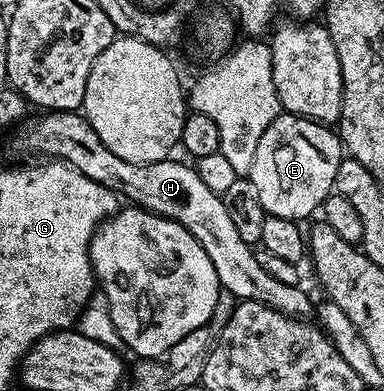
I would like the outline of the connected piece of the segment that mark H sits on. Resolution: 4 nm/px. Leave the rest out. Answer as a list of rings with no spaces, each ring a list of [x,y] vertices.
[[[48,111],[41,115],[44,115],[41,119],[33,118],[23,128],[25,131],[20,135],[22,150],[36,155],[32,157],[55,157],[66,162],[90,177],[90,181],[98,181],[104,187],[113,188],[117,196],[124,198],[125,195],[129,204],[178,221],[178,225],[187,229],[196,238],[198,245],[206,249],[210,262],[214,264],[214,273],[218,273],[221,288],[234,293],[237,301],[261,303],[293,317],[308,317],[311,313],[312,303],[303,291],[303,286],[286,285],[286,281],[278,281],[278,277],[270,277],[270,273],[262,269],[253,244],[242,241],[230,213],[226,213],[221,192],[210,189],[210,185],[202,181],[195,166],[187,167],[186,164],[179,163],[176,157],[150,164],[124,161],[102,143],[83,114],[74,111]]]

